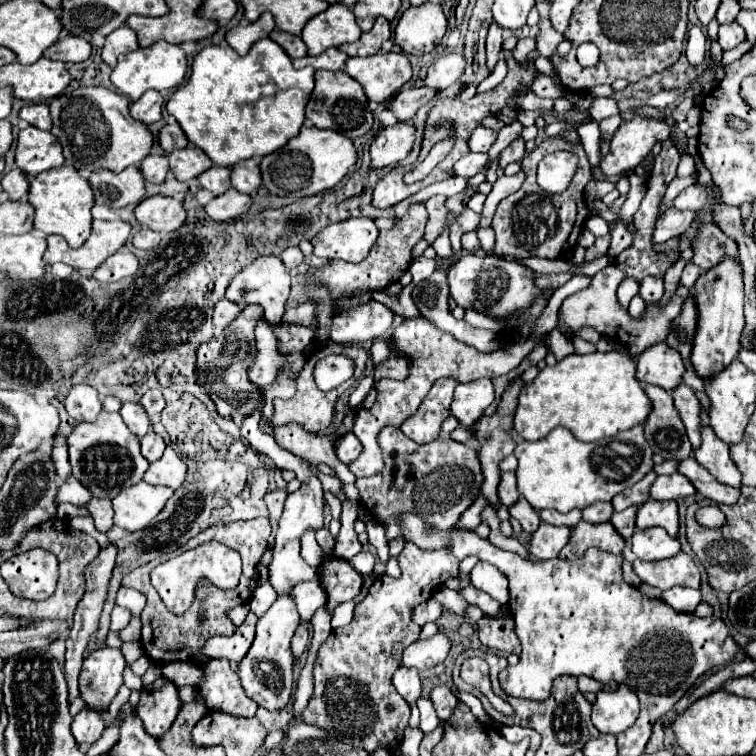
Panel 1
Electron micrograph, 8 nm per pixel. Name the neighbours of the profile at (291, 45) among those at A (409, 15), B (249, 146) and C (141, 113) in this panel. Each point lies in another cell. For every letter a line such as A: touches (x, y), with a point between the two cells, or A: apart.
A: apart
B: touches (281, 47)
C: apart

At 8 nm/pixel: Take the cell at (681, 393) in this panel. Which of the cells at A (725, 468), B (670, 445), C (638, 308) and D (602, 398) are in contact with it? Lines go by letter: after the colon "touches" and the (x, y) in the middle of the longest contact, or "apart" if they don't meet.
A: touches (700, 439)
B: touches (681, 421)
C: apart
D: apart

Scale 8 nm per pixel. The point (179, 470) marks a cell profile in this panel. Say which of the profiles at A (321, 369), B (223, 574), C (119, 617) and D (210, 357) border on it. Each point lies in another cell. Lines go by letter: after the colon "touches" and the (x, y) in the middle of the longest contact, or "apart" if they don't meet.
A: apart
B: apart
C: apart
D: apart

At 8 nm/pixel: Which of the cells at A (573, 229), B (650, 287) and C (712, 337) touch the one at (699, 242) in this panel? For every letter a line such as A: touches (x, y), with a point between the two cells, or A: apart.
A: apart
B: apart
C: touches (719, 261)

